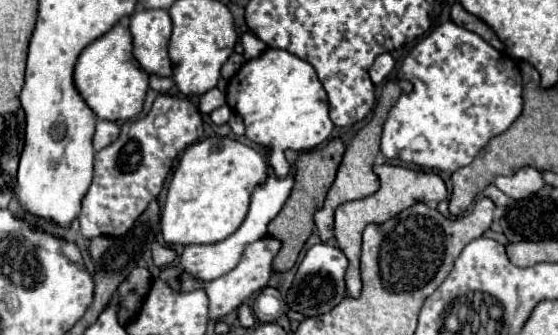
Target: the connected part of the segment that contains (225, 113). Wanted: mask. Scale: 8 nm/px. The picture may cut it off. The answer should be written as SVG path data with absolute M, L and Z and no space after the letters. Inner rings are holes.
M223 105L223 107L215 109L209 117L211 117L211 121L213 121L215 125L225 125L225 123L229 121L229 117L231 117L231 109L229 109L227 105Z

